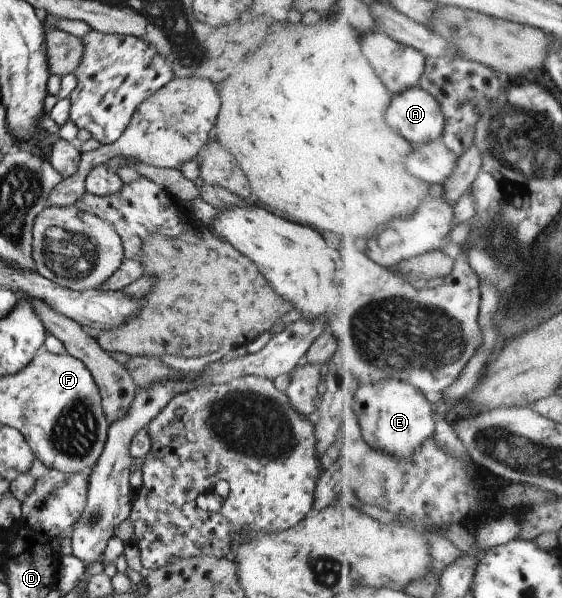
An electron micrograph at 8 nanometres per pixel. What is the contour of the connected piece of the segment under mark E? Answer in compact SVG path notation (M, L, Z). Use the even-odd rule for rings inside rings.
M387 378L359 385L354 395L361 433L371 447L398 458L411 458L435 433L434 405L411 382Z

